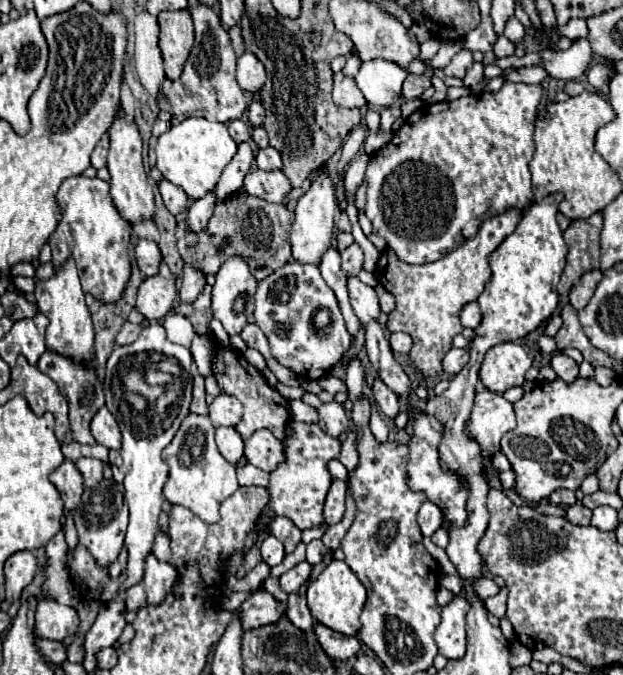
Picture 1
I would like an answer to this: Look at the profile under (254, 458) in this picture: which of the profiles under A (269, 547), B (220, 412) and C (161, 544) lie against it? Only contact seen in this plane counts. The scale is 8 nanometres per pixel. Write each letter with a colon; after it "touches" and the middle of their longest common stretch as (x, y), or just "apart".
A: apart
B: apart
C: apart

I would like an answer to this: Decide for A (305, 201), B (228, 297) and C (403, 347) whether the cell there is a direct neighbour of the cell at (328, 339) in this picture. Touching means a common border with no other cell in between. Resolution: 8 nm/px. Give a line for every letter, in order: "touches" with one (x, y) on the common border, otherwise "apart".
A: touches (305, 263)
B: touches (254, 297)
C: apart

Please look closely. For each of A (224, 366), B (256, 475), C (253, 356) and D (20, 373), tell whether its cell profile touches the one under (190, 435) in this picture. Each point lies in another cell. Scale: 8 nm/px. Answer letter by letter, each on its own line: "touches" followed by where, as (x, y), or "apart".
A: apart
B: touches (236, 477)
C: apart
D: apart

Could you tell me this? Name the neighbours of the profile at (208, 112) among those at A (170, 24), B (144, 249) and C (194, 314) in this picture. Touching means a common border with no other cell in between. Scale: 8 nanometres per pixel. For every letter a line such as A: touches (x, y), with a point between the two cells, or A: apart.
A: touches (190, 49)
B: apart
C: apart

